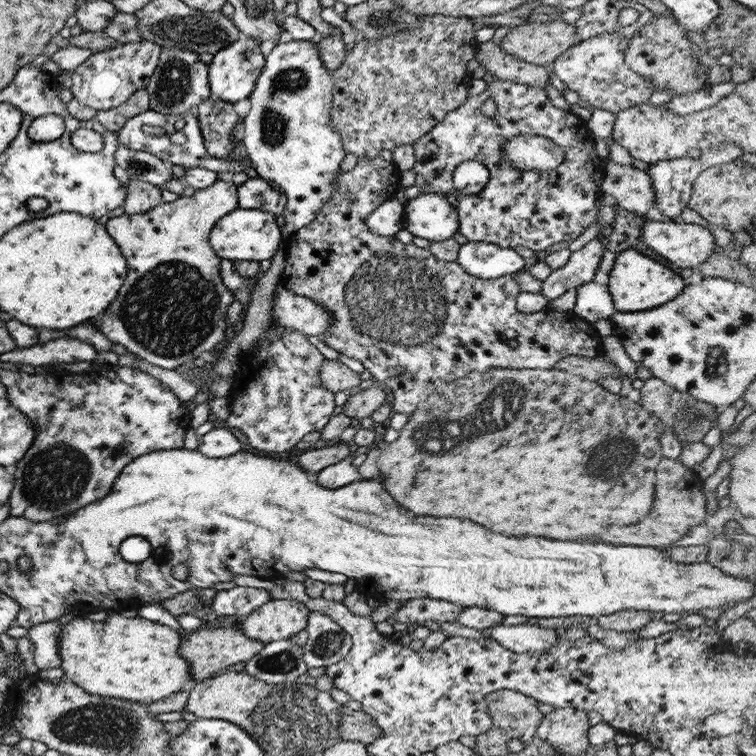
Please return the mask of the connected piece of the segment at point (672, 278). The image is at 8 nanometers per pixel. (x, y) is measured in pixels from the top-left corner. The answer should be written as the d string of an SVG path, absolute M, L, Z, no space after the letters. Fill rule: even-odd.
M633 249L622 250L615 255L605 285L611 295L614 310L621 313L639 312L661 306L685 288L683 279L677 273Z

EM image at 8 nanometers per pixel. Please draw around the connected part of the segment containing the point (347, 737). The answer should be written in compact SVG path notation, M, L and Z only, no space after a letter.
M343 706L340 714L338 735L341 741L357 741L366 746L380 737L380 728L362 710L355 711Z

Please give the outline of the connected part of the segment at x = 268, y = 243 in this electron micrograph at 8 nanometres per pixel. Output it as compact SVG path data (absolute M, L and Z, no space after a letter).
M237 207L229 214L219 218L208 234L211 250L225 260L247 260L261 262L270 260L280 245L285 242L280 228L275 223L275 216L263 210Z

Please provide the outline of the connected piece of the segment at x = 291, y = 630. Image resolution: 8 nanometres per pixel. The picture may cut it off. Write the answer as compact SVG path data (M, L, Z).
M269 600L241 619L241 633L251 640L287 640L306 627L310 612L295 600Z

